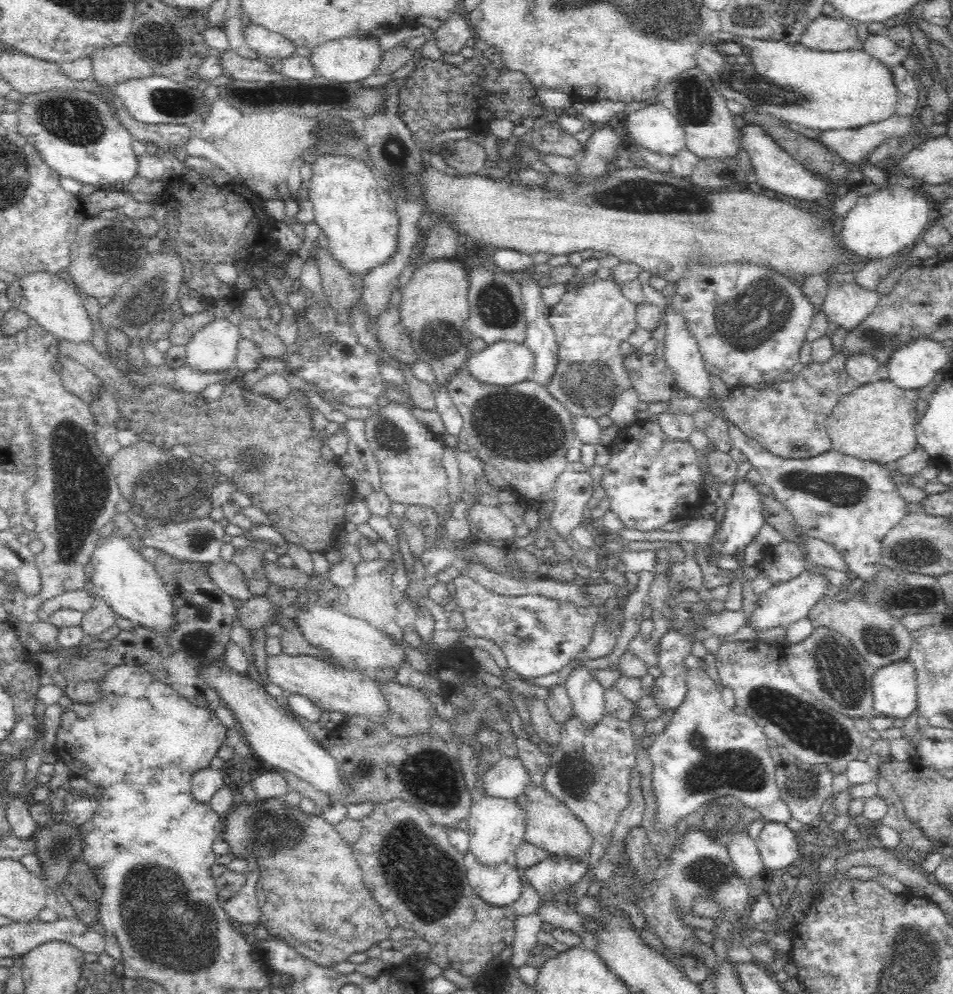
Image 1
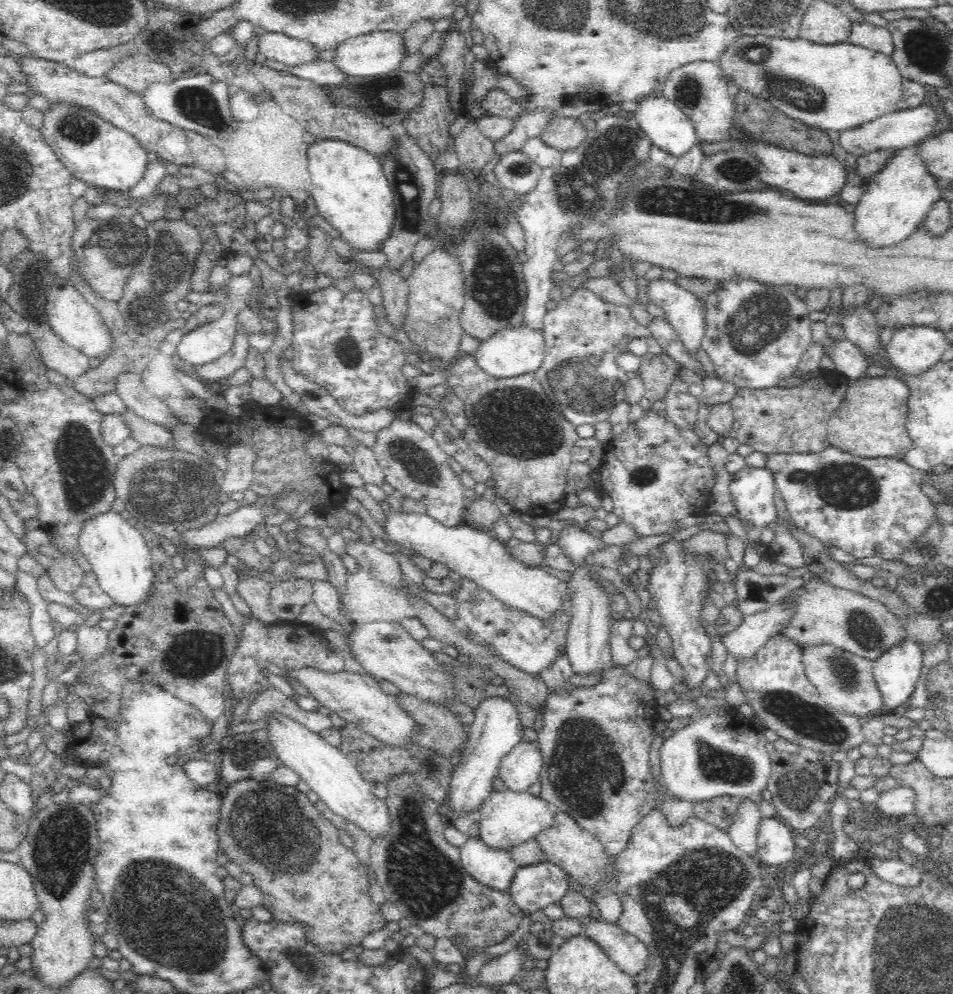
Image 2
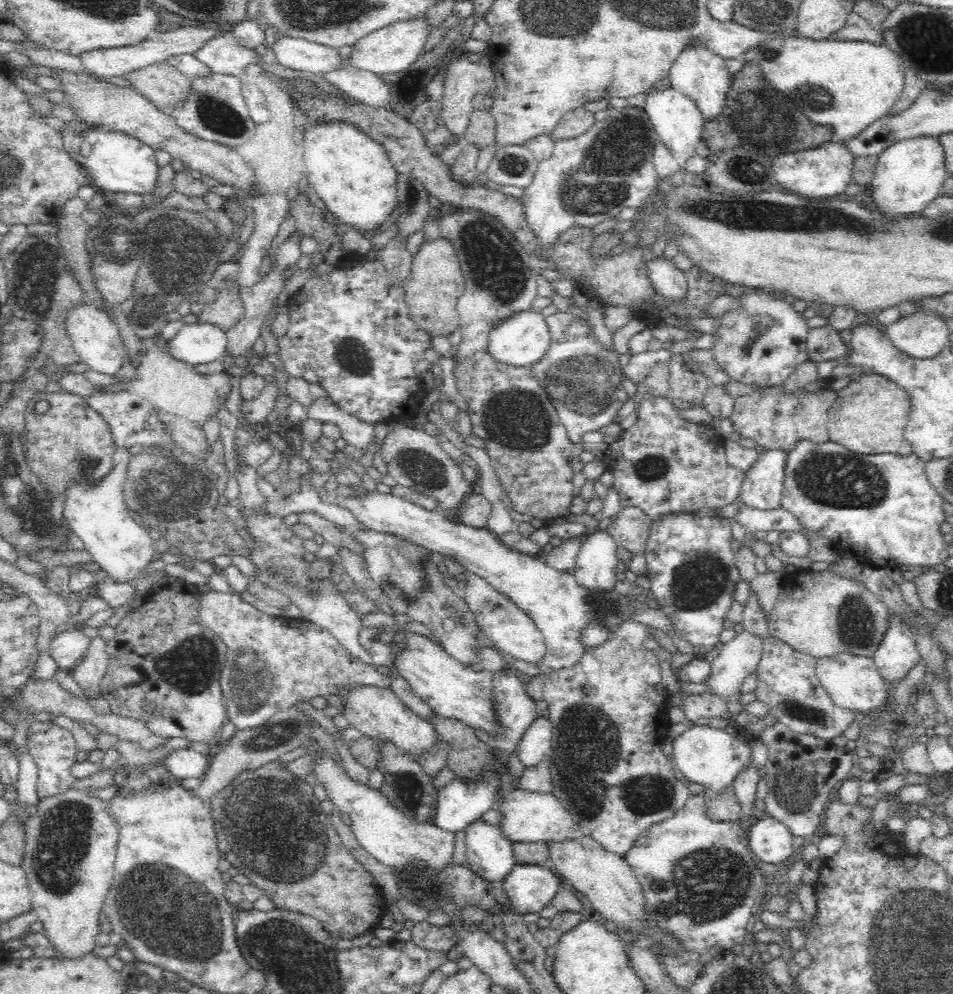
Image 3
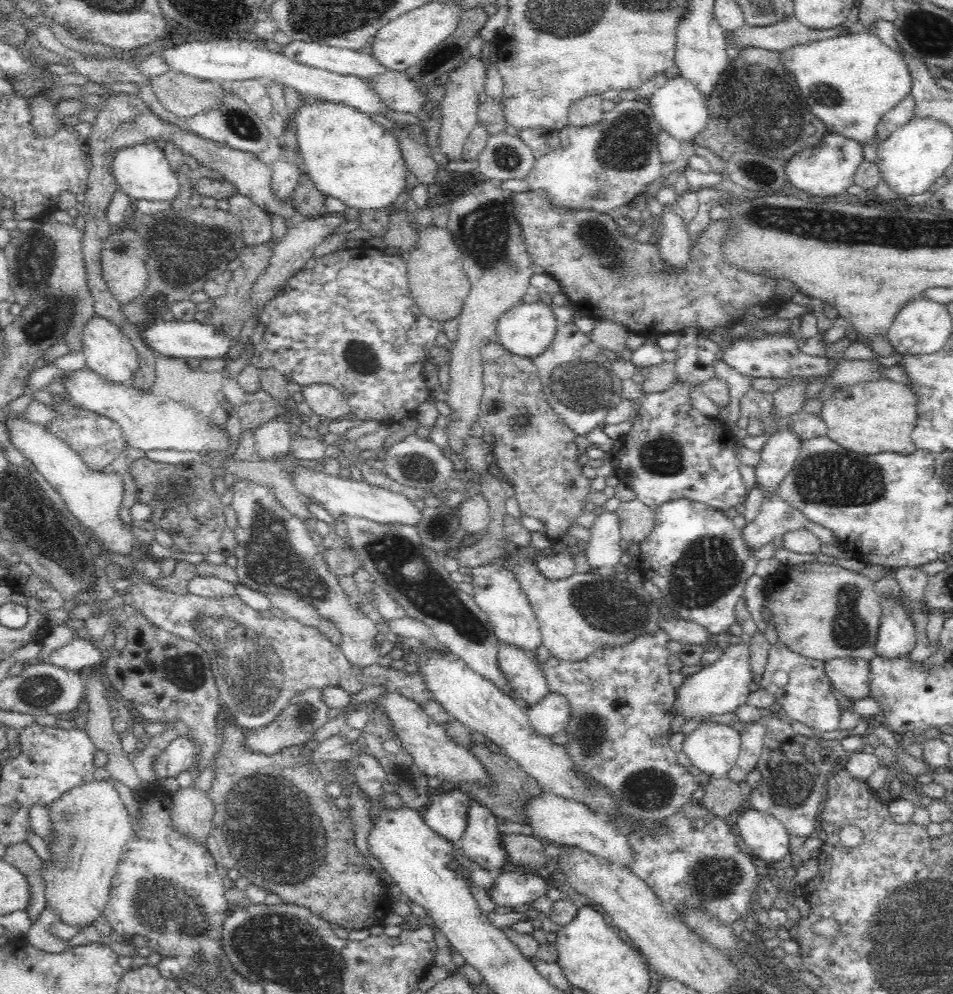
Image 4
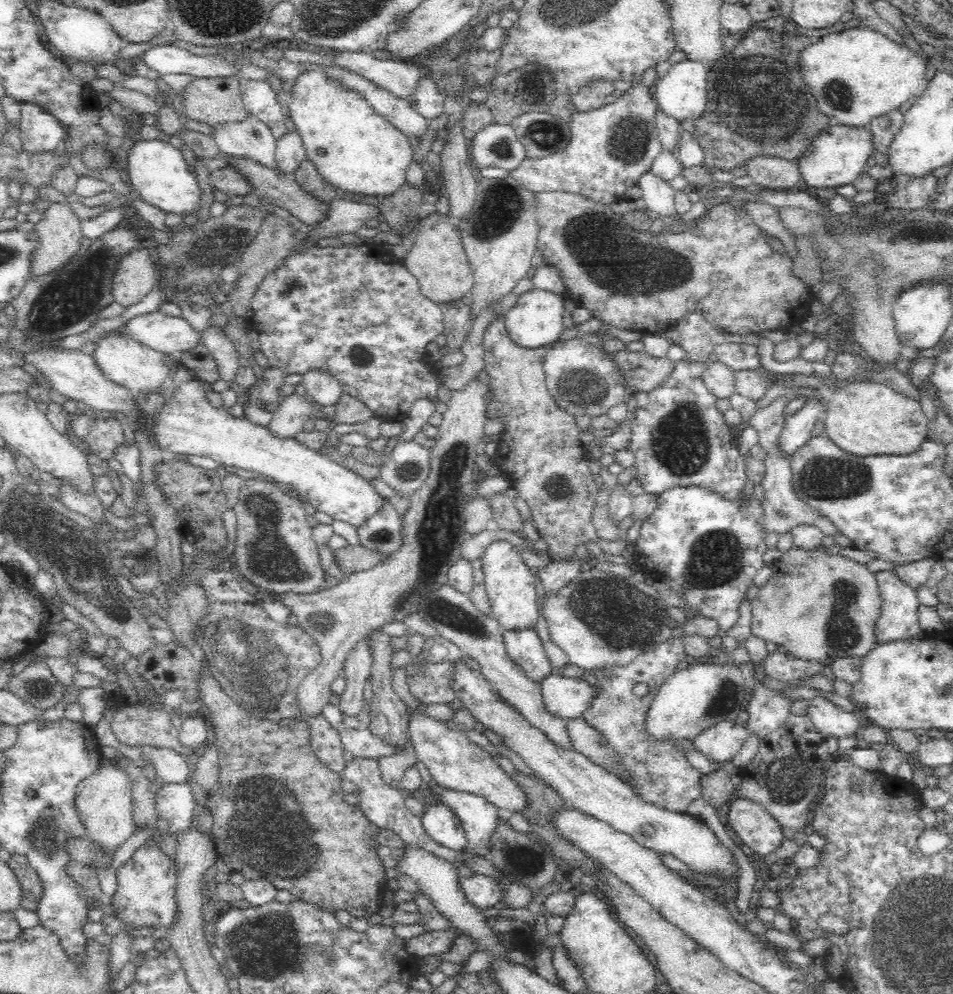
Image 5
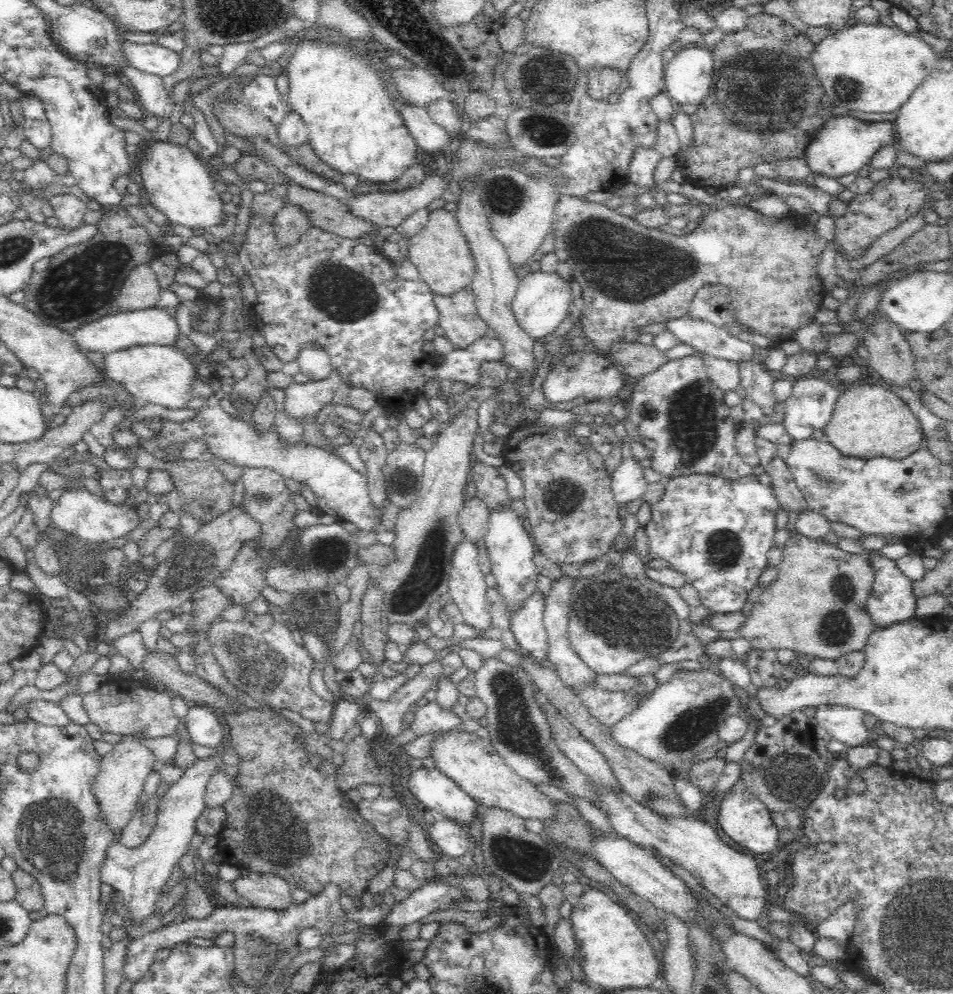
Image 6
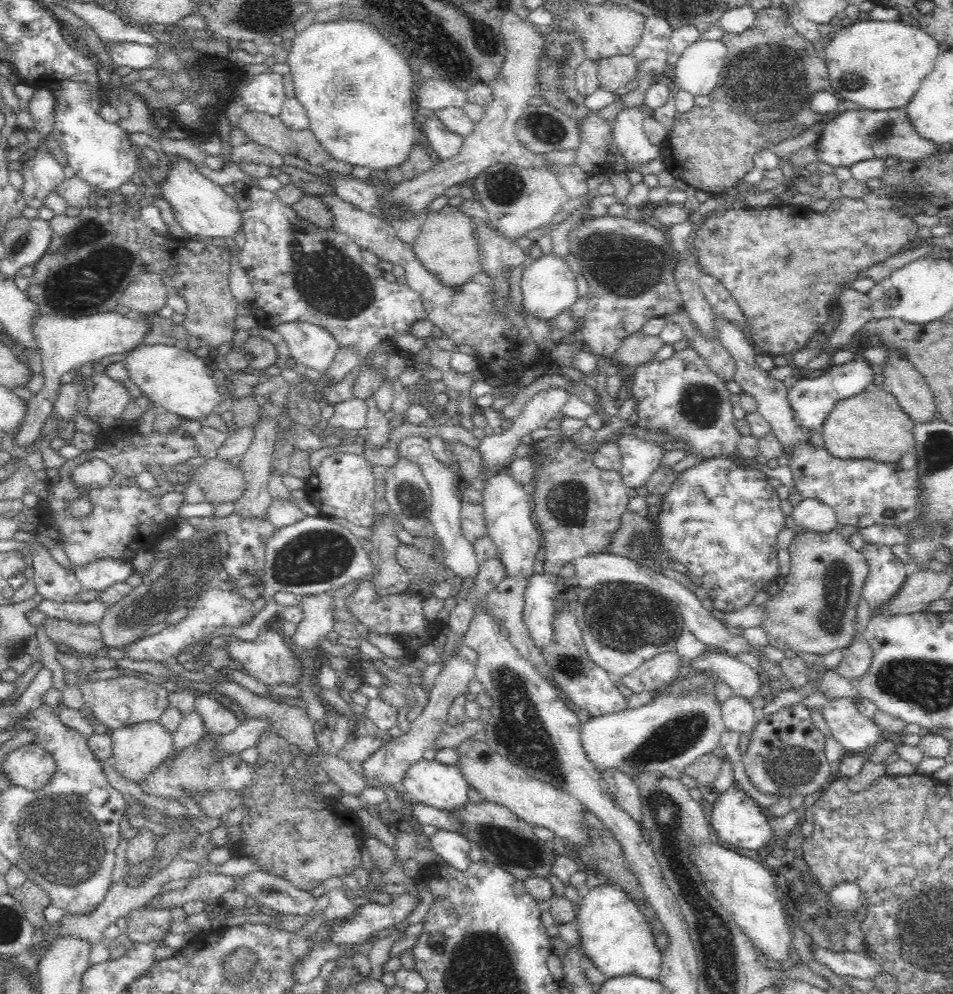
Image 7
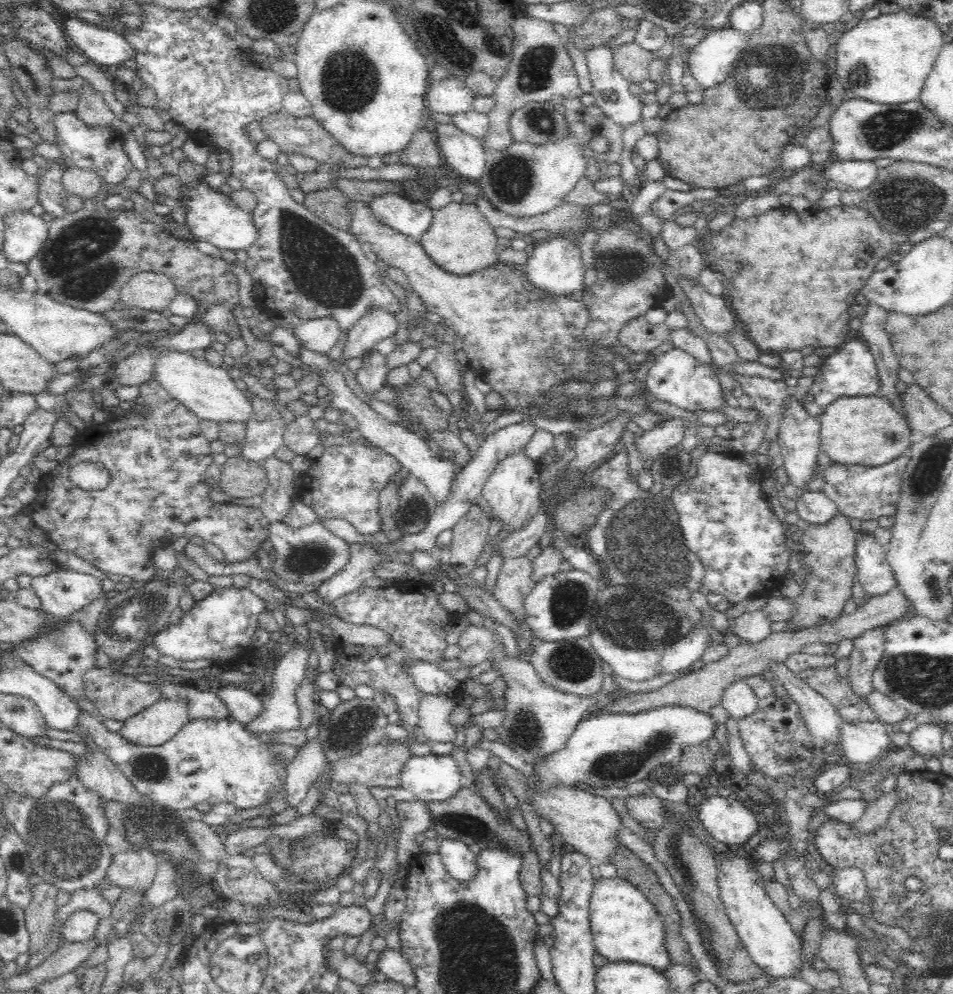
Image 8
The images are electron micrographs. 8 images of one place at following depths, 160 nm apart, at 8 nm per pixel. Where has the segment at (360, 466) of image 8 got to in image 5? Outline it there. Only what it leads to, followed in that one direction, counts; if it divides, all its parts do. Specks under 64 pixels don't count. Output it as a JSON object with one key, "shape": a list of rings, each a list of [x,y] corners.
{"shape":[[[195,377],[180,383],[180,387],[175,389],[172,400],[162,407],[158,415],[154,416],[153,421],[147,424],[157,446],[164,452],[204,456],[212,458],[217,464],[223,466],[252,470],[264,477],[273,478],[278,483],[293,484],[297,494],[308,500],[316,510],[325,512],[334,520],[348,522],[356,528],[362,526],[384,504],[384,497],[374,491],[366,476],[328,459],[318,451],[318,447],[300,437],[276,436],[266,425],[252,423],[244,414],[236,417],[227,413],[227,410],[222,407],[214,408],[207,399],[206,389],[207,385]]]}

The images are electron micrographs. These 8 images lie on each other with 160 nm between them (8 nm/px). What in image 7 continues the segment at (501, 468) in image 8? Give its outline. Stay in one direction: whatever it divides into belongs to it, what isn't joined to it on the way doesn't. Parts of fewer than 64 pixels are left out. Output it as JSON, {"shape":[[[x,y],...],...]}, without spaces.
{"shape":[[[498,471],[480,486],[483,494],[481,503],[485,510],[487,535],[497,546],[497,556],[505,566],[507,576],[532,577],[532,565],[536,552],[542,546],[541,533],[538,532],[531,519],[532,495],[526,492],[525,485],[509,473]]]}

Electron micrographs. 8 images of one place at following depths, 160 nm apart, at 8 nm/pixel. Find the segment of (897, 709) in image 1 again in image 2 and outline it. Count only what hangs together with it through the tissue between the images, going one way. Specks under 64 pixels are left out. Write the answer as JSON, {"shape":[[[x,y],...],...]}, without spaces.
{"shape":[[[905,641],[872,664],[874,681],[884,706],[892,710],[902,708],[910,700],[920,682],[920,674],[923,674],[923,655],[917,642]]]}

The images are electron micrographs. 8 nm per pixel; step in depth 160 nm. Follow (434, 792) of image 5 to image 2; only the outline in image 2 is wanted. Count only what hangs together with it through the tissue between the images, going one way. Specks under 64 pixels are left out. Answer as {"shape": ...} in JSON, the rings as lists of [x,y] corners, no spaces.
{"shape":[[[479,837],[466,840],[460,849],[461,863],[468,875],[482,887],[508,894],[519,865],[505,850],[494,852]]]}

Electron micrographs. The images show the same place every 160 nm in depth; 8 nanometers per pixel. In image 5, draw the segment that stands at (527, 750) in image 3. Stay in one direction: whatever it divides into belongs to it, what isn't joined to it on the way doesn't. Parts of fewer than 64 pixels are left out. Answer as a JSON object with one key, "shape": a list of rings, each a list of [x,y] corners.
{"shape":[[[556,674],[546,676],[541,681],[541,686],[546,708],[566,721],[582,716],[588,702],[598,694],[598,689],[582,679],[565,678]]]}

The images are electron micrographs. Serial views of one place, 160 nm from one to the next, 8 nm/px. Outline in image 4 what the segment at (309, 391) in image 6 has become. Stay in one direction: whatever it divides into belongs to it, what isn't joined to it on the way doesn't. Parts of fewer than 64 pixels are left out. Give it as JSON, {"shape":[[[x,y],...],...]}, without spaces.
{"shape":[[[276,416],[254,432],[254,458],[267,461],[274,456],[284,456],[289,453],[291,444],[289,423],[286,417]]]}

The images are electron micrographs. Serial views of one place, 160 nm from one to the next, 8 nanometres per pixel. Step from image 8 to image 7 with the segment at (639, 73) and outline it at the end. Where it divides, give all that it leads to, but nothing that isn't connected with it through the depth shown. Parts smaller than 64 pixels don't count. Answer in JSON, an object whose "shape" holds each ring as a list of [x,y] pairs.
{"shape":[[[633,53],[606,56],[600,59],[597,79],[602,89],[624,91],[627,84],[638,77],[637,62]]]}

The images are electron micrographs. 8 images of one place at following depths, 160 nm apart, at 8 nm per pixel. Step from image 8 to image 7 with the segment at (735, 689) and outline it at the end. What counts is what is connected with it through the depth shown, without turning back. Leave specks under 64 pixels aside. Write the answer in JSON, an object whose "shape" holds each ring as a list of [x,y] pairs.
{"shape":[[[732,693],[722,704],[722,720],[726,728],[742,734],[749,734],[753,730],[759,715],[750,699],[739,693]]]}

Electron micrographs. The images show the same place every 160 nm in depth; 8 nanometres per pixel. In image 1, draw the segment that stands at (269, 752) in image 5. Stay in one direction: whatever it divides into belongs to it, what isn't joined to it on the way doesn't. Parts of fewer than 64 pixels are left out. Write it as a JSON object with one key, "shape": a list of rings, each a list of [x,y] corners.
{"shape":[[[278,797],[249,805],[237,798],[231,811],[224,816],[224,831],[220,839],[227,842],[229,852],[234,856],[247,858],[260,870],[261,878],[256,888],[261,912],[259,924],[263,924],[271,938],[286,943],[306,960],[329,968],[346,962],[352,954],[366,952],[370,946],[388,940],[390,928],[378,904],[370,900],[362,876],[358,876],[351,845],[316,812],[307,814],[299,806],[285,805]]]}

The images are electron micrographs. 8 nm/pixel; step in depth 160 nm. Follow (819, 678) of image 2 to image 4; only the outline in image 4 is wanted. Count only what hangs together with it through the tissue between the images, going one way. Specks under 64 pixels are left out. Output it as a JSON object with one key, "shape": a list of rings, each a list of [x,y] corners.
{"shape":[[[832,658],[824,661],[824,675],[834,690],[852,702],[870,697],[872,674],[870,661],[864,658]]]}

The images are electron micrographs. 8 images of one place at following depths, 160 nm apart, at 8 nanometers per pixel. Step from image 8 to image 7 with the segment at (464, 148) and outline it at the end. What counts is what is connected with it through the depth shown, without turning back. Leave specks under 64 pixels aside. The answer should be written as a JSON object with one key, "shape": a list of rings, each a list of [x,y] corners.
{"shape":[[[417,115],[417,123],[422,125],[428,143],[442,160],[458,156],[464,144],[464,137],[450,131],[437,117],[423,118]]]}

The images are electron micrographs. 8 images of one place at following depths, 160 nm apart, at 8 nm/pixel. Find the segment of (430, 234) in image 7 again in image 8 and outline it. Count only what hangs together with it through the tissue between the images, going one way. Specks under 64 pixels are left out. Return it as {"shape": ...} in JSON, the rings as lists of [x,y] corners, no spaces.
{"shape":[[[452,201],[444,208],[433,210],[433,219],[419,243],[438,267],[452,275],[467,276],[498,261],[501,250],[494,229],[476,204]]]}

